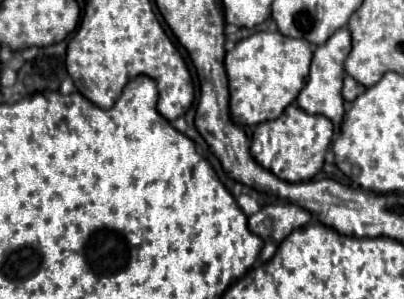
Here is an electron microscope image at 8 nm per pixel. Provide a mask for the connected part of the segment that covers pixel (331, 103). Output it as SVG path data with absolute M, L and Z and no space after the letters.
M343 26L339 28L325 44L317 46L313 52L313 60L311 60L311 72L309 72L309 80L303 86L303 90L297 96L297 106L303 108L309 114L321 114L327 116L329 120L333 120L333 124L339 128L345 108L343 108L343 98L341 98L341 86L343 86L343 62L347 58L351 50L351 42L349 42L349 30Z

